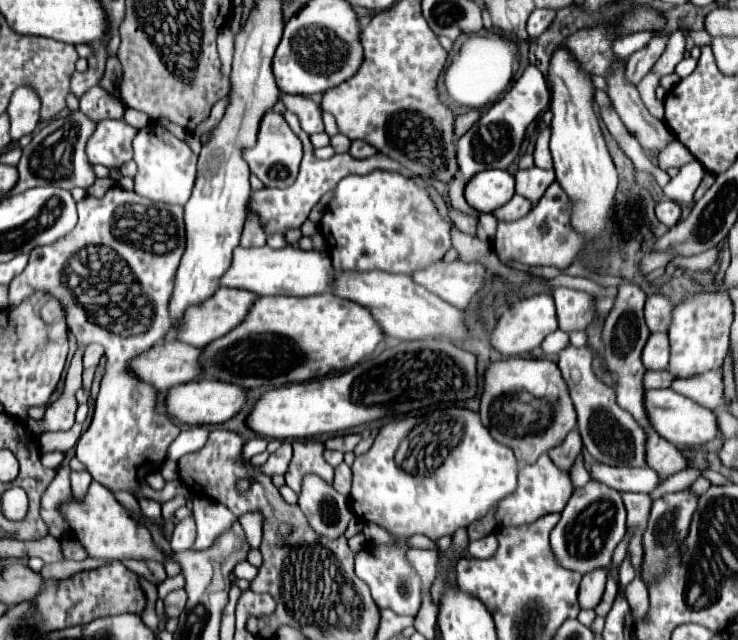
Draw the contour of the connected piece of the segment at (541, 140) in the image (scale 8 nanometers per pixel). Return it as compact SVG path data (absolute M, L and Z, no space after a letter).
M545 127L535 143L533 153L534 164L543 167L543 169L551 169L551 153L549 153L549 137L551 137L551 127Z

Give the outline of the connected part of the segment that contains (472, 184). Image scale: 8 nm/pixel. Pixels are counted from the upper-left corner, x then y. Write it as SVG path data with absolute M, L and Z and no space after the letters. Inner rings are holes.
M503 169L477 173L465 187L467 203L479 213L493 213L515 195L515 179Z

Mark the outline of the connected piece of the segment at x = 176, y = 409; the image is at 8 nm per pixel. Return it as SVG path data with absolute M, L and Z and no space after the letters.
M199 379L187 385L171 387L167 395L167 411L189 425L219 425L233 419L239 411L243 411L247 403L247 391L239 385L231 385L217 379Z

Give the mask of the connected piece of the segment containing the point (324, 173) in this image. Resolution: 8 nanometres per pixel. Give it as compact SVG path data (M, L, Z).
M285 111L283 117L285 117L285 121L289 123L289 127L297 133L297 137L303 143L303 161L301 161L299 177L297 177L297 181L291 187L285 187L285 189L269 189L269 187L263 187L263 189L251 193L251 199L249 199L249 205L247 205L247 213L259 217L259 223L265 229L267 235L285 233L289 229L299 229L307 221L307 215L313 209L313 205L317 205L327 191L335 189L335 185L345 175L351 175L351 173L367 175L371 171L375 171L375 169L383 169L383 171L401 173L403 177L417 177L417 173L411 173L407 167L403 167L401 163L393 161L391 157L385 157L383 153L377 153L377 155L373 155L369 159L353 159L349 153L343 153L343 155L333 155L333 159L321 161L321 159L317 159L313 155L313 145L309 141L309 135L303 133L303 129L299 127L299 117L293 111Z

